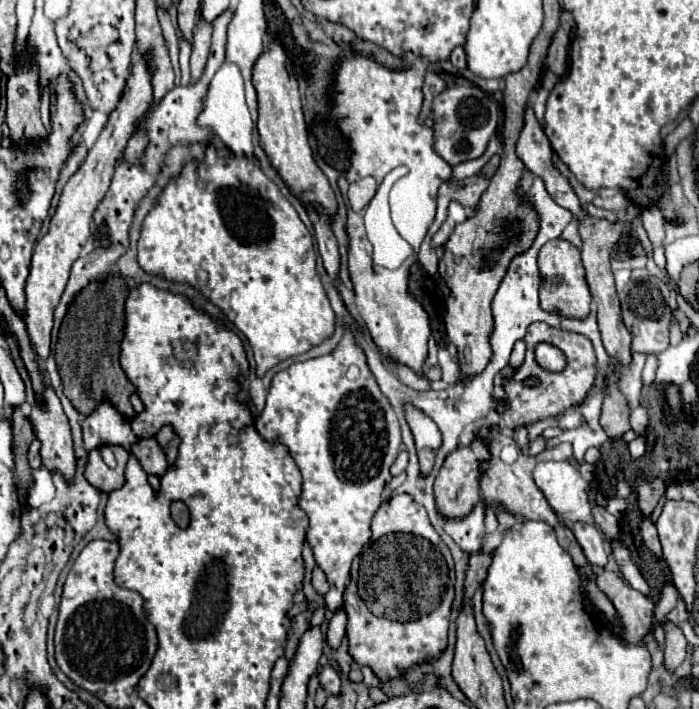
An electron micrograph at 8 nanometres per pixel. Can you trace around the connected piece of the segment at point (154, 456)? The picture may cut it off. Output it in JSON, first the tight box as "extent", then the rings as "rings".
{"extent":[129,438,167,476],"rings":[[[141,438],[141,440],[137,440],[137,444],[133,444],[129,452],[139,458],[141,466],[143,466],[143,470],[147,474],[153,474],[153,476],[165,474],[165,470],[167,470],[167,456],[165,456],[163,448],[159,446],[159,442],[155,438]]]}

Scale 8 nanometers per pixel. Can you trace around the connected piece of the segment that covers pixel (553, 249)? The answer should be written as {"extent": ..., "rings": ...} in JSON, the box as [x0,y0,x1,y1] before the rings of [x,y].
{"extent":[539,238,591,318],"rings":[[[557,238],[547,242],[539,252],[539,272],[541,272],[541,288],[539,288],[539,302],[545,312],[559,314],[563,318],[587,318],[591,292],[585,282],[585,270],[581,264],[581,252],[567,240]]]}

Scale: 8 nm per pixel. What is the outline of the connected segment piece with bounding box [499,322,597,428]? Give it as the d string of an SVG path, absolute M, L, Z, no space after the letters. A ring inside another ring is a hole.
M535 322L529 326L527 336L525 336L525 344L527 344L527 354L525 354L525 362L523 366L515 372L515 376L511 380L505 382L505 390L509 394L509 410L501 412L501 422L499 428L515 428L515 426L527 426L533 424L537 420L543 420L547 416L557 416L563 414L567 410L571 410L575 404L579 404L585 394L591 390L593 380L595 380L595 352L591 342L581 336L581 334L571 334L559 328L551 328L547 324ZM539 342L547 342L553 344L555 348L559 348L565 358L567 364L561 372L549 372L545 368L541 368L535 360L535 346Z

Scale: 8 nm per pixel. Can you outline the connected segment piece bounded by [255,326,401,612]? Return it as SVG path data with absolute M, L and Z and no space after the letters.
M345 326L343 336L333 352L295 362L273 376L267 406L259 414L255 428L267 442L283 444L303 476L299 508L309 516L307 542L313 548L317 566L327 574L331 584L331 590L325 596L327 608L331 612L343 610L343 590L349 580L351 562L371 538L369 522L381 506L381 492L391 482L389 468L395 462L401 446L397 416L389 400L379 390L375 376L367 366L367 356L349 326Z

